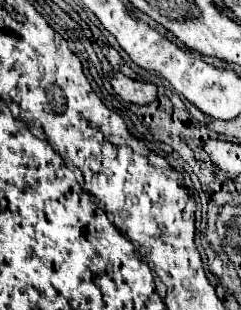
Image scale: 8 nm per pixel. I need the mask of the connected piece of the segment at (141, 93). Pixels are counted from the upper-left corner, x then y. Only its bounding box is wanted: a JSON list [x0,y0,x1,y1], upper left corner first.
[112,71,156,105]

